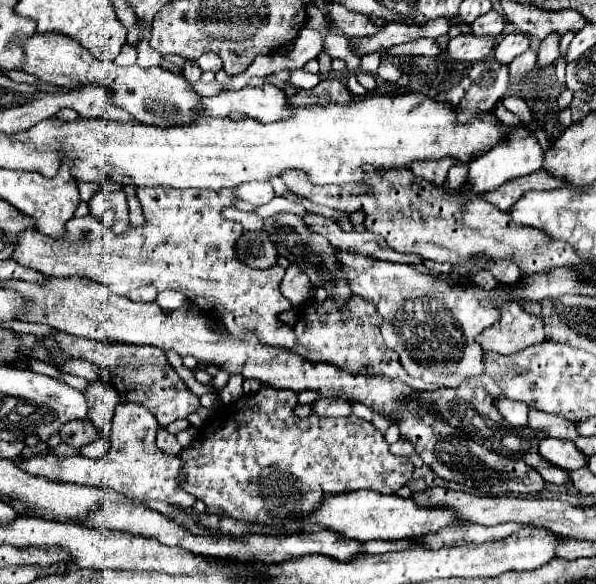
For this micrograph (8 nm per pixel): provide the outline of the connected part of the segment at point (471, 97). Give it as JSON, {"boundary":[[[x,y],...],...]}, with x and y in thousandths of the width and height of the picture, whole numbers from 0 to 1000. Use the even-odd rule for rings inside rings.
{"boundary":[[[827,101],[797,108],[787,122],[790,152],[767,180],[773,183],[773,204],[787,204],[794,190],[824,190],[851,156],[851,128],[854,128],[854,115],[841,111],[834,122],[834,104]]]}

